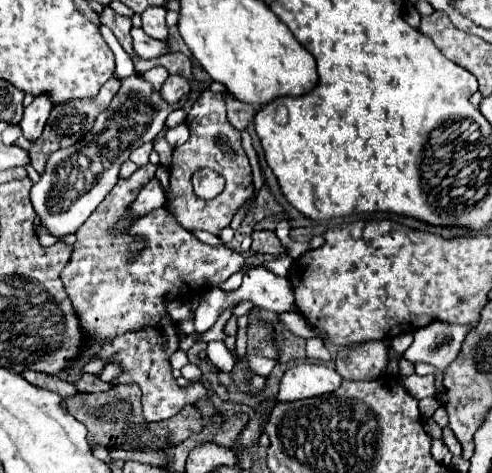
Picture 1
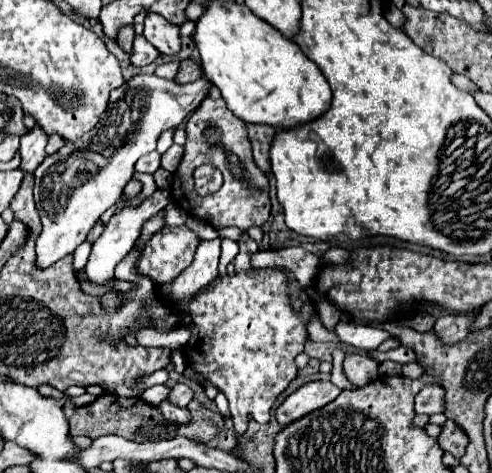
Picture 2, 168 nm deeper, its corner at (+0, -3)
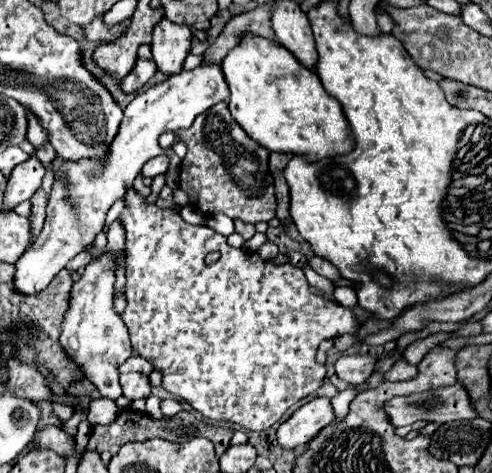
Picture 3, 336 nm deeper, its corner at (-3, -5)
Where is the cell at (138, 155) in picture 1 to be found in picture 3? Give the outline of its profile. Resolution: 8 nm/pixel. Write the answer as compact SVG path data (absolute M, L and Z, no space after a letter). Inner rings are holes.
M166 155L152 157L150 161L144 163L142 175L144 175L144 177L156 177L156 175L160 175L160 173L166 173L166 171L168 171L168 165L170 165L170 159L168 159Z

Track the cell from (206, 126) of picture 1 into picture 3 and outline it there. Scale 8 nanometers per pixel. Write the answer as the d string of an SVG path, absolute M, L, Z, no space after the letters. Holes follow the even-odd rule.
M216 103L198 115L192 127L178 131L188 153L180 165L180 189L190 195L190 203L206 215L224 213L246 223L270 221L276 215L274 183L268 171L268 149L250 139L232 119L226 103Z

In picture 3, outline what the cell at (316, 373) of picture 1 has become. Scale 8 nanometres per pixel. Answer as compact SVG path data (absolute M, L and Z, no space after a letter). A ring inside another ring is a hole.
M314 397L294 411L294 415L278 427L278 443L284 449L304 447L322 427L334 419L330 397Z

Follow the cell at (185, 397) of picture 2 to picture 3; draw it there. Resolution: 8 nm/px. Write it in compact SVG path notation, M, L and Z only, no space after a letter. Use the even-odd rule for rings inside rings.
M164 399L160 407L162 407L162 413L166 417L172 417L172 415L176 415L176 413L182 411L182 403L178 399Z

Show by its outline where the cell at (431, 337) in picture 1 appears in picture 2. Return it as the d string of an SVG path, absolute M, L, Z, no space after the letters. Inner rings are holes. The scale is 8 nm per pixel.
M447 315L447 317L437 319L437 325L433 331L445 345L451 345L457 341L463 341L469 335L469 325L473 323L473 319L475 315L469 315L469 317Z

